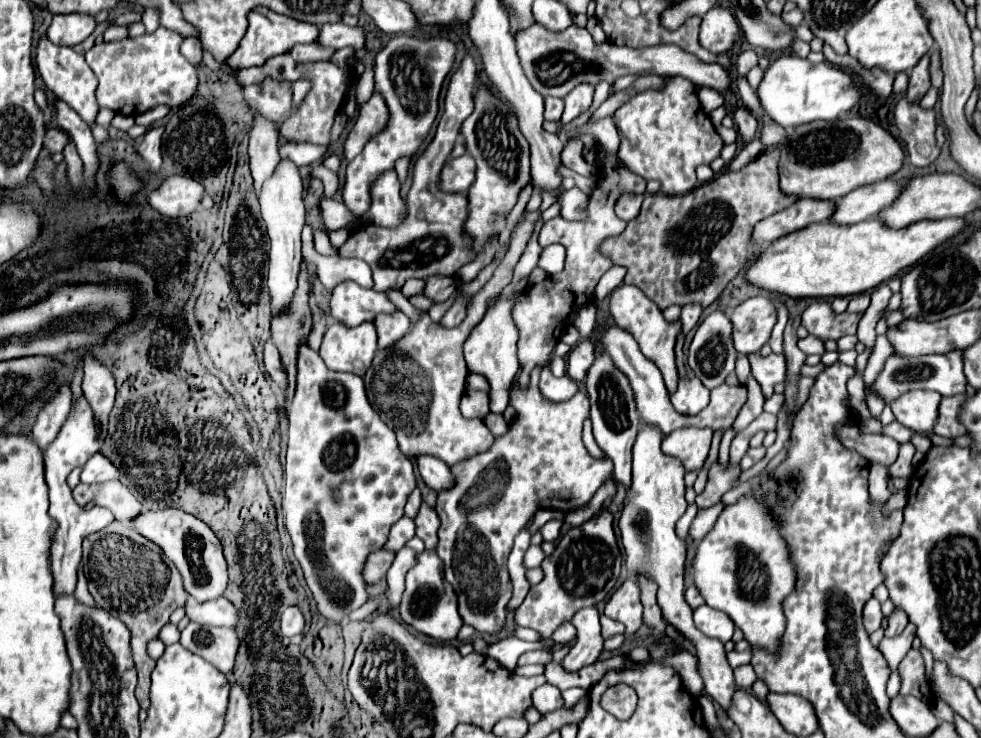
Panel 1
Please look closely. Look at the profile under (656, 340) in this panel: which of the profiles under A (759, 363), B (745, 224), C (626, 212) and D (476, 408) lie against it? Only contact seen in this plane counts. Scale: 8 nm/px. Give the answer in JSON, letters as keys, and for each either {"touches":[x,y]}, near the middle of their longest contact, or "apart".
{"A":"apart","B":{"touches":[645,294]},"C":"apart","D":"apart"}

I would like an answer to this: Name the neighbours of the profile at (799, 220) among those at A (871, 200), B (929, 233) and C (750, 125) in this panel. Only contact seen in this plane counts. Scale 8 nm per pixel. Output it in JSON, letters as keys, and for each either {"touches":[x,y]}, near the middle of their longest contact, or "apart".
{"A":{"touches":[832,212]},"B":{"touches":[792,231]},"C":"apart"}

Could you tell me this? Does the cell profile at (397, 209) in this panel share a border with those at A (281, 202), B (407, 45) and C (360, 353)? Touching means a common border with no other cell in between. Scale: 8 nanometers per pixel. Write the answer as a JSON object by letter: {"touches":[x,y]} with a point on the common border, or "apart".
{"A":"apart","B":{"touches":[370,190]},"C":"apart"}

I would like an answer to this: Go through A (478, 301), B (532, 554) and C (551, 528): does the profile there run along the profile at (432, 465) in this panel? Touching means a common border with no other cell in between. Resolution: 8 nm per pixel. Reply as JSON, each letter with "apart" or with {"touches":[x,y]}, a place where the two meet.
{"A":{"touches":[435,457]},"B":"apart","C":"apart"}

